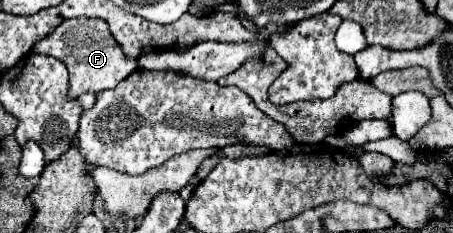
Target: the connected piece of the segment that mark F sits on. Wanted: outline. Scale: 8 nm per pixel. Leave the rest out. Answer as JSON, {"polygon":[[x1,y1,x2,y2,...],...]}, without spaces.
{"polygon":[[70,18,64,20,48,38,40,40,32,52,50,54,62,58,70,72,70,96,78,98,82,92,94,92,114,88,120,80,130,76,138,68,138,60,126,56,122,46,114,40,108,24,100,18]]}

